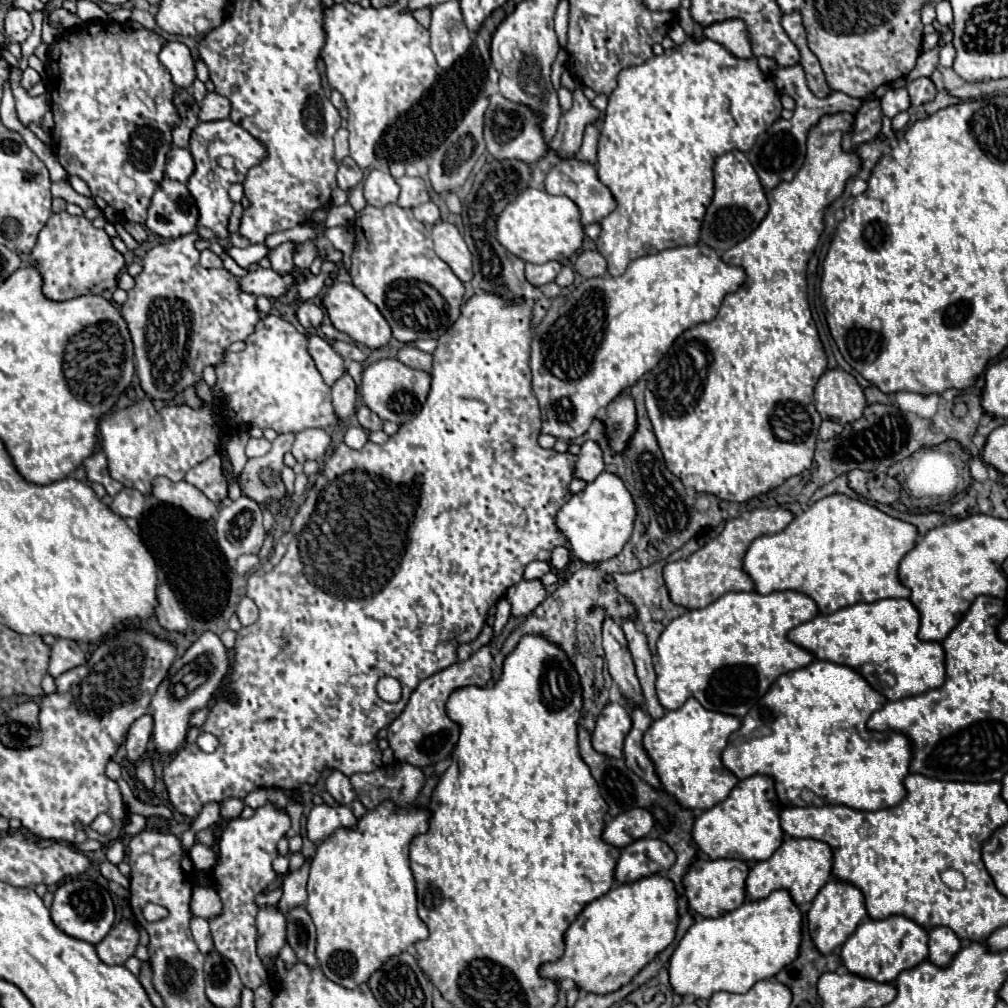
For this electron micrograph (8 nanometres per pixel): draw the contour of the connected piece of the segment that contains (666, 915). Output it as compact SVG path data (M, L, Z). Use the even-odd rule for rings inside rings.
M654 874L630 884L616 886L606 896L590 902L582 910L582 914L574 920L574 924L570 924L566 932L564 956L552 964L542 964L540 976L554 980L556 984L570 978L576 982L578 990L592 992L592 994L616 992L622 986L626 986L658 952L662 952L668 944L672 944L676 924L678 924L678 898L676 898L674 884L668 878Z

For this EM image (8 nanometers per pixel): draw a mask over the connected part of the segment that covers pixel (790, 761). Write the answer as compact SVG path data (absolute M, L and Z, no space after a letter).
M814 660L804 668L782 674L762 700L750 708L742 718L736 732L730 734L722 752L722 764L738 780L754 774L774 780L774 790L784 806L822 806L840 804L854 810L882 810L892 808L906 796L902 780L910 766L910 740L900 732L870 732L866 720L886 704L882 694L874 692L870 684L852 668L832 664L826 660Z

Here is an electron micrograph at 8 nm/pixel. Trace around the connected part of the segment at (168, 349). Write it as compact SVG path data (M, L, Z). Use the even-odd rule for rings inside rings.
M186 234L164 244L154 246L143 259L143 270L136 276L136 286L128 292L128 300L120 306L120 312L132 334L136 352L136 374L142 390L152 400L174 400L178 392L194 386L202 380L202 370L206 366L222 364L228 346L236 340L246 340L260 312L256 308L256 296L242 292L238 280L223 268L206 269L200 266L200 252L194 248L198 234Z

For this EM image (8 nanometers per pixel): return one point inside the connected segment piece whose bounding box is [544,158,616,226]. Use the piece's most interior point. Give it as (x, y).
(578, 180)

